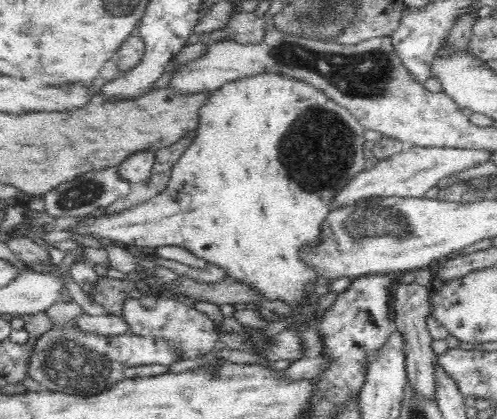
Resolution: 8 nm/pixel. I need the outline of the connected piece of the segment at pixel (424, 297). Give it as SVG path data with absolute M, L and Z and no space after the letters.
M400 281L396 286L396 294L394 294L395 319L393 320L393 327L402 339L408 381L411 382L417 392L434 397L436 388L434 387L432 362L434 362L436 354L431 348L433 339L426 324L426 318L431 315L431 290L432 287L422 286L416 281L409 284Z

